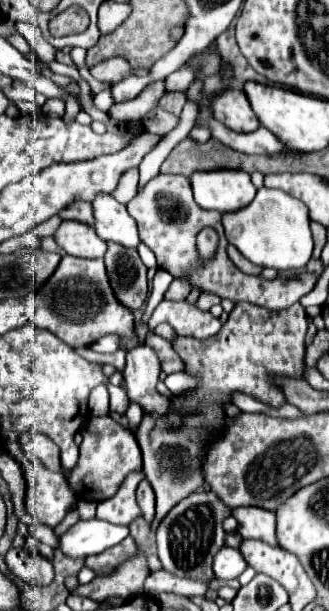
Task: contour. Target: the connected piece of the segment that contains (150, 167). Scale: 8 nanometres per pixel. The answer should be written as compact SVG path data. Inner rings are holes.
M181 118L181 124L177 126L177 130L173 130L171 134L167 134L165 140L141 160L141 164L139 164L139 170L141 170L139 188L143 188L151 178L155 178L155 176L159 174L159 168L161 168L163 160L169 156L169 152L171 152L181 140L187 138L187 132L193 128L193 120L195 120L195 118Z

